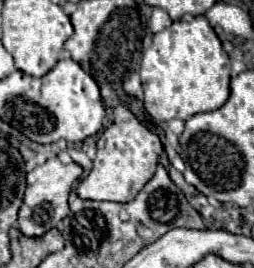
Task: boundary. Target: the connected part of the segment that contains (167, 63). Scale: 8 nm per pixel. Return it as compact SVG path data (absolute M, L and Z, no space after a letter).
M204 16L176 20L170 28L154 34L152 46L142 56L144 108L156 122L168 122L174 134L182 134L184 122L198 112L220 108L230 94L230 58Z

